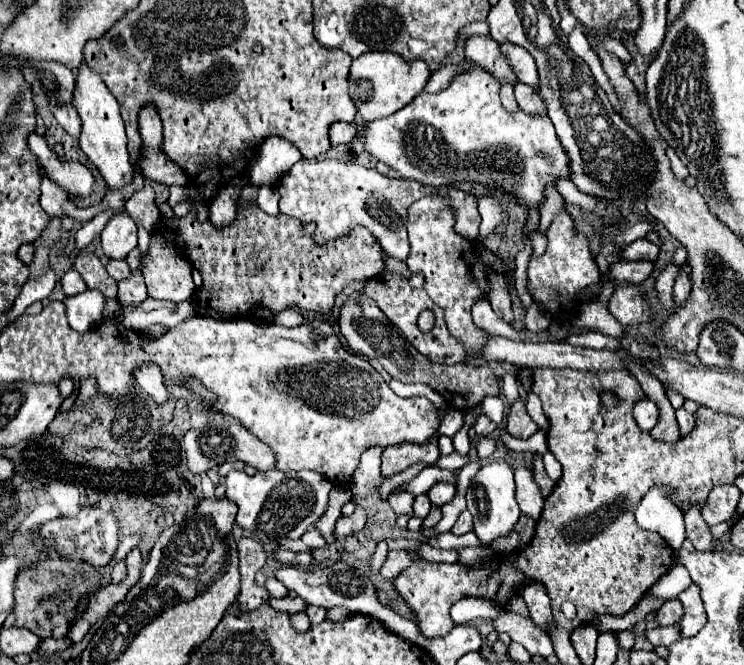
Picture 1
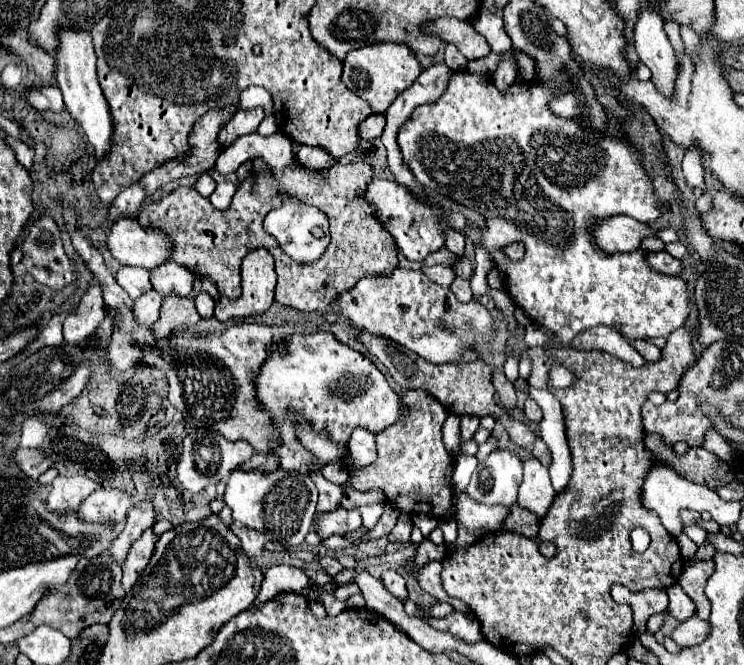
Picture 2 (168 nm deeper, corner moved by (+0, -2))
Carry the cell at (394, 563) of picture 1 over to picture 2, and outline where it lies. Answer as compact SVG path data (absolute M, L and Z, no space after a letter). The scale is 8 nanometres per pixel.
M385 570L385 572L383 572L383 576L381 576L381 580L383 580L385 588L387 588L393 596L397 596L397 598L401 598L401 600L405 600L405 598L407 598L405 578L403 578L397 570Z

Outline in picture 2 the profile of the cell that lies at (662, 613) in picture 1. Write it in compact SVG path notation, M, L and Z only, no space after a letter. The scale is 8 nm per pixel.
M673 584L671 588L667 588L667 596L669 596L669 608L667 610L677 620L687 620L695 614L693 600L683 592L683 588L679 584Z

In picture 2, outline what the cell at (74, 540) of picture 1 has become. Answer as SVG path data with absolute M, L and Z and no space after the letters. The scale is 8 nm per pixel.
M99 486L93 494L89 494L81 502L79 514L87 522L111 520L119 528L125 522L129 508L131 508L131 498L123 488Z

